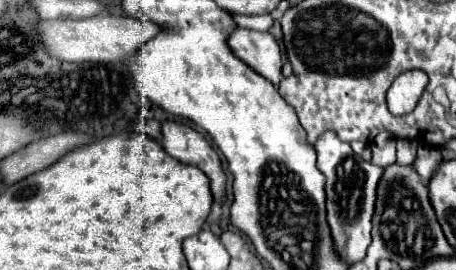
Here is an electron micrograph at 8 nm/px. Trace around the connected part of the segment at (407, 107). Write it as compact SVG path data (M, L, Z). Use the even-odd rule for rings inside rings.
M416 69L402 73L388 89L388 109L392 113L412 113L426 85L428 85L428 75L424 71Z

